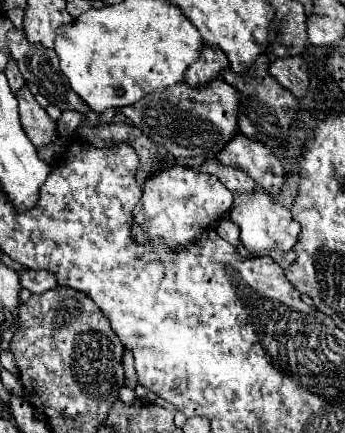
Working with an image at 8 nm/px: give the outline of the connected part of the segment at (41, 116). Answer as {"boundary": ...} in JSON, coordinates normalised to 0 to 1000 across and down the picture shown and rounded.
{"boundary":[[[67,201],[49,215],[49,233],[55,233],[55,270],[61,270],[61,289],[78,307],[78,316],[90,321],[90,330],[101,339],[113,335],[136,335],[142,326],[159,321],[159,279],[136,266],[136,256],[101,233],[96,215]]]}

